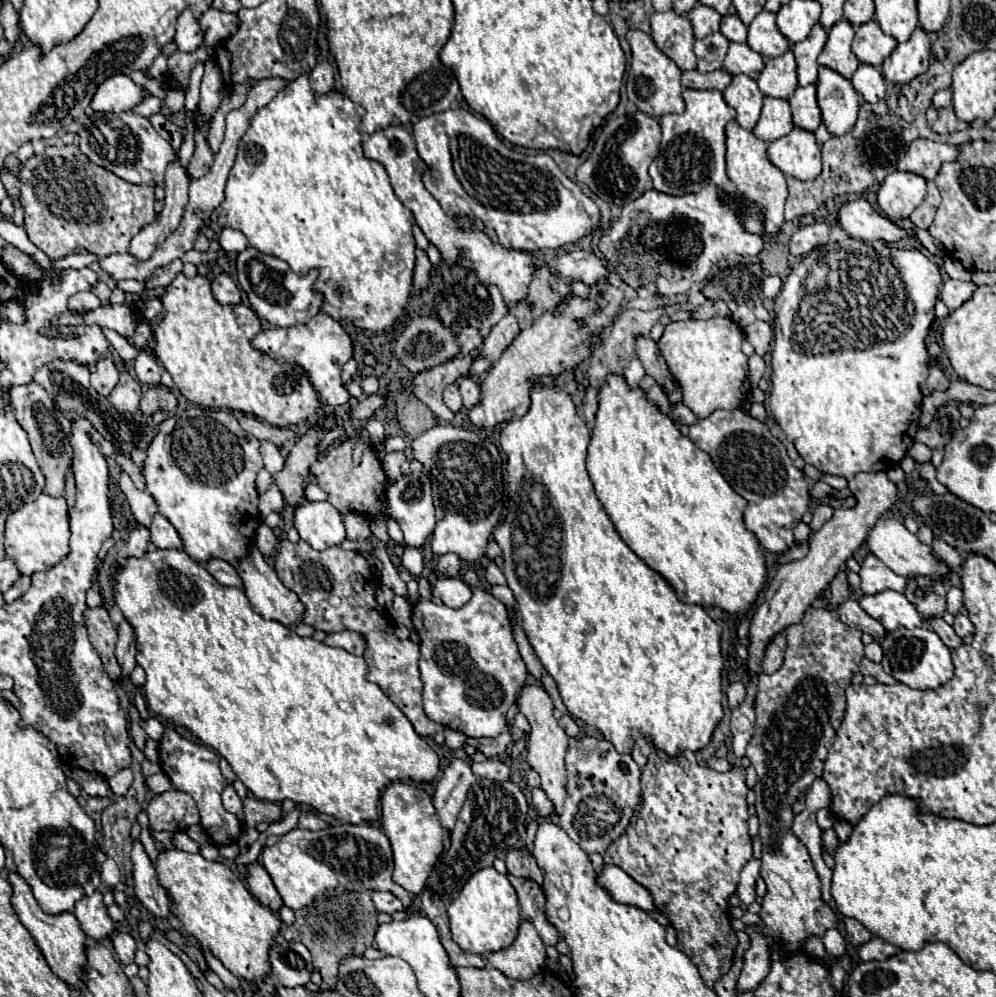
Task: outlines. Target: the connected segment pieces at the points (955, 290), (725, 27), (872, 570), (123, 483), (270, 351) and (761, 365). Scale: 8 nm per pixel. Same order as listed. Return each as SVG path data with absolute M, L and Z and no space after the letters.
M948 279L940 291L940 299L944 301L944 305L954 311L958 309L962 303L966 303L972 293L974 293L976 285L974 283L966 283L966 281L954 281L954 279Z
M724 15L720 23L720 33L734 43L746 43L746 25L738 19L738 15Z
M868 555L864 559L860 569L860 579L862 579L864 595L876 595L886 589L894 589L894 591L906 589L906 579L896 575L892 569L888 569L876 555Z
M122 471L120 476L120 491L126 497L126 503L130 505L132 515L136 517L136 521L140 525L150 525L152 517L158 513L156 509L156 501L152 499L152 495L148 491L138 491L130 479L128 473Z
M320 311L316 317L312 317L308 323L302 323L302 325L294 325L294 327L288 327L288 329L282 329L282 327L262 329L252 339L252 347L262 351L264 355L272 357L276 363L300 365L308 373L310 383L320 393L322 401L334 405L336 407L336 417L342 417L342 419L348 421L350 393L342 385L340 369L348 359L352 359L352 339L344 331L344 327L338 319L332 319L330 315Z
M756 353L748 359L748 377L751 387L756 387L758 382L764 376L766 364L764 360Z

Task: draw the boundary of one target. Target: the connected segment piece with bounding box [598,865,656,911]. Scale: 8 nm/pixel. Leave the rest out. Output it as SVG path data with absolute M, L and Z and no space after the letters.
M606 865L604 869L600 869L598 873L598 883L612 895L614 901L624 903L624 905L634 905L640 907L644 911L656 911L654 907L654 899L650 895L650 891L646 891L646 887L642 887L640 883L636 883L634 879L630 879L628 873L624 873L620 867L616 865Z

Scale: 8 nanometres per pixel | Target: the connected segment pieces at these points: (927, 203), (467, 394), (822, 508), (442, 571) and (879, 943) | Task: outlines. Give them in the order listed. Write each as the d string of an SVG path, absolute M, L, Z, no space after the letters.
M928 181L928 195L926 195L926 199L922 201L922 205L914 209L914 213L910 215L910 221L912 221L916 227L920 227L920 229L928 229L928 227L932 225L932 221L934 221L938 203L940 203L938 187L934 185L934 181Z
M462 377L462 381L458 383L460 387L460 393L462 393L462 399L464 399L464 407L470 407L472 403L478 401L480 397L480 389L478 389L478 383L472 379L472 377Z
M818 505L818 507L814 509L814 519L812 519L812 523L810 523L812 531L818 531L818 529L832 517L832 513L834 513L834 509L832 509L830 505Z
M446 553L438 559L438 565L436 565L436 573L432 575L432 579L438 575L444 575L444 577L458 577L460 575L460 567L462 567L462 561L454 555L454 553Z
M872 937L858 951L862 961L882 961L882 959L888 959L890 955L894 955L894 953L898 953L898 947L894 947L892 943L884 941L880 937Z

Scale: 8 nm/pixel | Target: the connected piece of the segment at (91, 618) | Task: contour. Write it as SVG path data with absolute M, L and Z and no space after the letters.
M104 607L86 609L86 629L90 635L90 643L98 651L106 673L110 675L112 681L118 681L120 667L118 667L118 661L114 655L118 635L116 635L116 629Z

